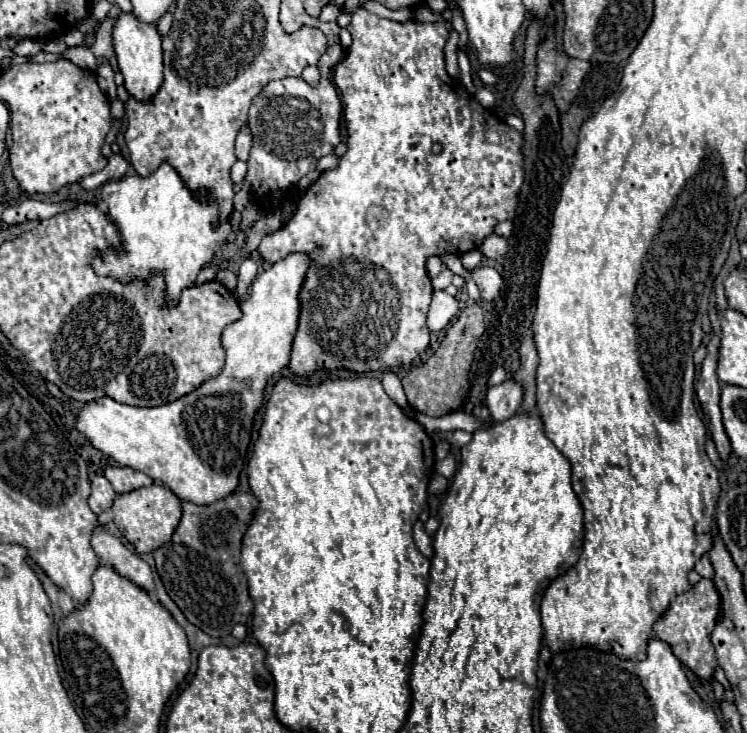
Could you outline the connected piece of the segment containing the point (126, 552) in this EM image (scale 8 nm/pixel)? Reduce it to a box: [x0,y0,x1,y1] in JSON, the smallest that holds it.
[91,527,155,593]

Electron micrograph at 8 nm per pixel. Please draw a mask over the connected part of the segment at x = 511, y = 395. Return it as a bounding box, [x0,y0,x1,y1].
[487,379,523,423]

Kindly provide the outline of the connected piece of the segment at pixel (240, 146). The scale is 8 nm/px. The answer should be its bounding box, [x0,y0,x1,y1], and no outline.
[235,125,253,161]

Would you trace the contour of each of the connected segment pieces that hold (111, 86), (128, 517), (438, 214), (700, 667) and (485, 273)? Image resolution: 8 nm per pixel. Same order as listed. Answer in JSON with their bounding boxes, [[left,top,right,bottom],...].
[[95,63,117,99],[111,483,181,555],[259,9,523,375],[655,579,721,681],[469,267,503,301]]

